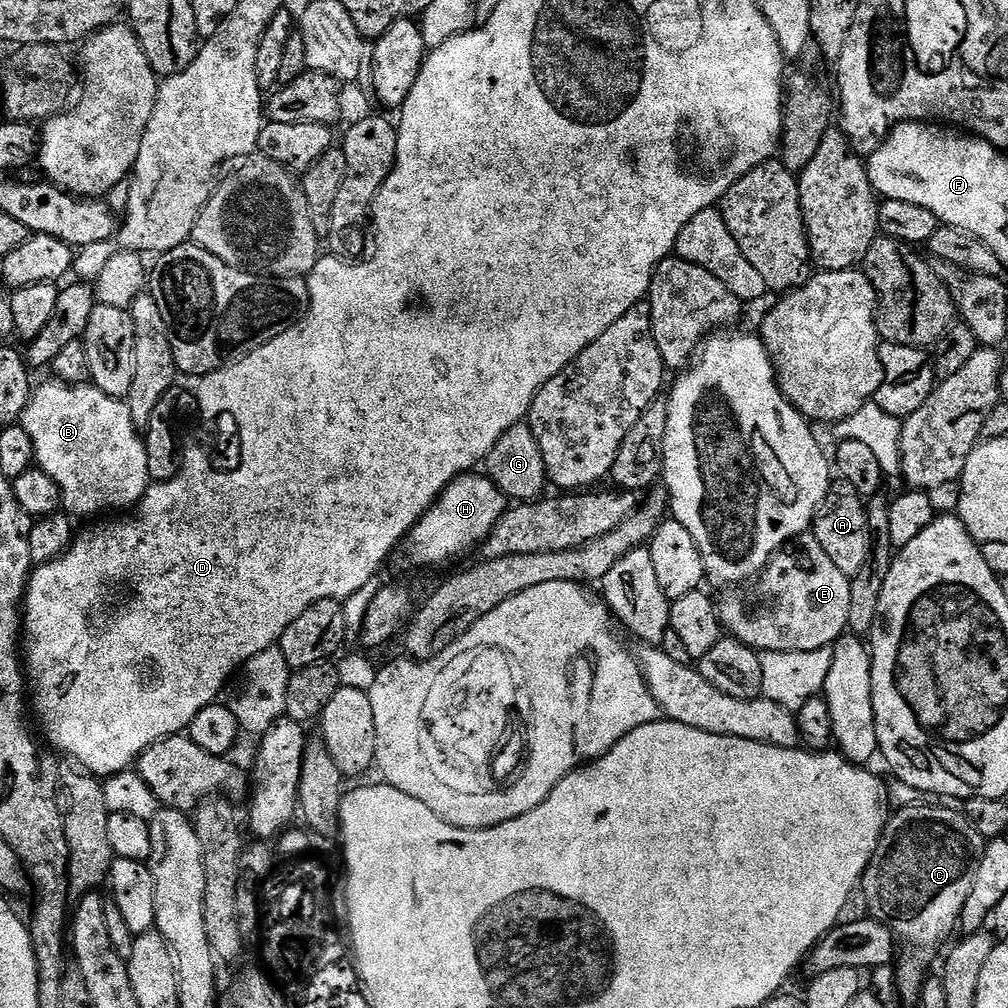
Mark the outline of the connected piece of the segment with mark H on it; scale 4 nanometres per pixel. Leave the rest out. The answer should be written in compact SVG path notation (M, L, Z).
M465 474L451 480L444 492L422 514L422 518L402 541L402 553L416 568L427 564L444 564L464 556L472 547L483 545L506 510L502 490L487 474Z

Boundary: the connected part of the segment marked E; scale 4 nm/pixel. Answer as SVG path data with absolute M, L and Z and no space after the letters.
M811 534L795 536L788 541L767 564L764 571L755 577L753 592L743 592L743 587L736 586L724 597L719 597L718 611L720 623L728 628L735 639L749 644L760 652L782 650L788 652L805 652L832 646L846 632L850 618L851 579L834 562L830 562L830 554L822 550L822 542Z

